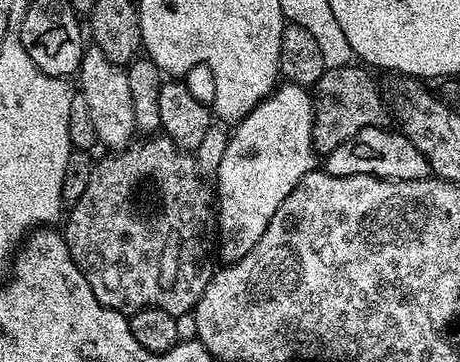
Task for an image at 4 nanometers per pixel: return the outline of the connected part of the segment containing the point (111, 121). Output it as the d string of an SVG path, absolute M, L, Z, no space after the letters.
M91 44L84 49L77 71L78 78L77 90L85 104L89 104L89 117L93 120L93 128L97 132L99 142L107 145L106 149L111 152L126 150L132 145L137 134L133 120L133 92L129 92L126 69L109 60L109 56L101 52L101 48Z

